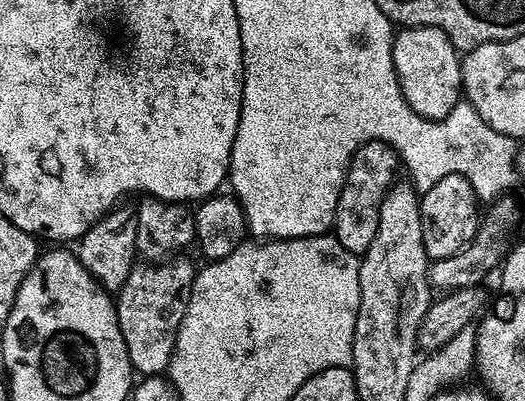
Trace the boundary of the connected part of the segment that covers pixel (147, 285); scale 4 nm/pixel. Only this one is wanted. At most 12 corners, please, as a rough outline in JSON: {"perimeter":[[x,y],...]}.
{"perimeter":[[136,264],[116,294],[131,367],[169,367],[196,266]]}

